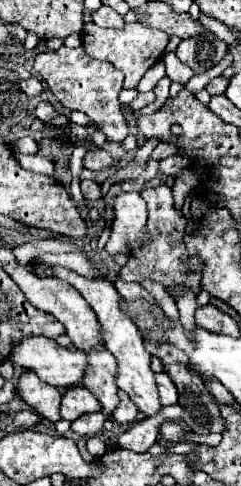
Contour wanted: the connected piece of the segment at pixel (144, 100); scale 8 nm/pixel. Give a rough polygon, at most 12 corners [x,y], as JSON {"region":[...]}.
{"region":[[153,92],[137,94],[129,108],[137,110],[145,108],[155,100]]}

